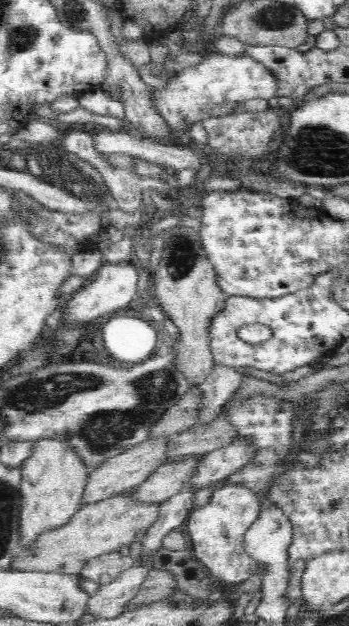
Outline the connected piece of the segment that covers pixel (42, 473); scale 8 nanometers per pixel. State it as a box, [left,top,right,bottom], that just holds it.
[20,439,88,547]

